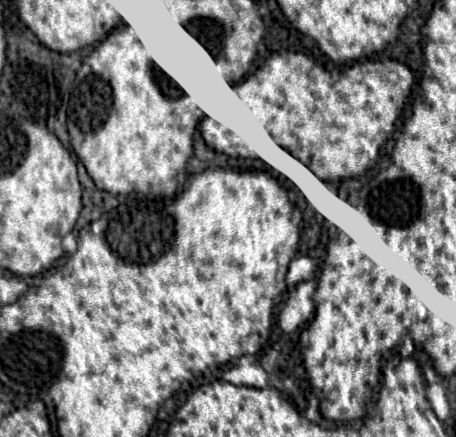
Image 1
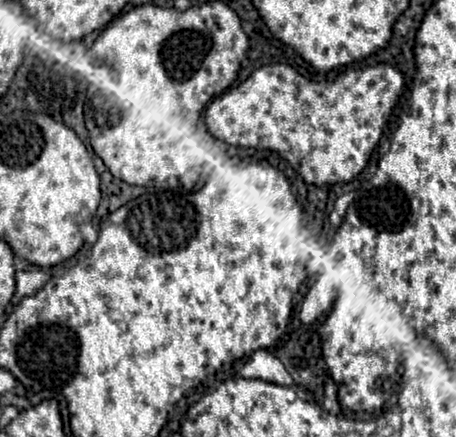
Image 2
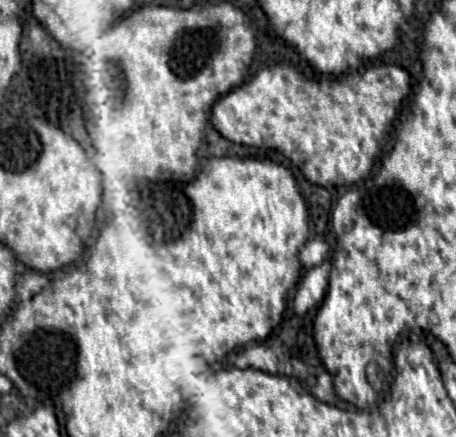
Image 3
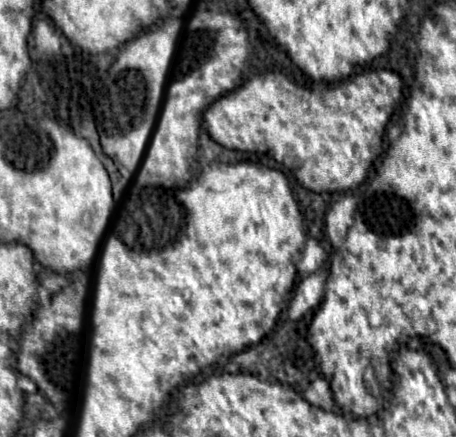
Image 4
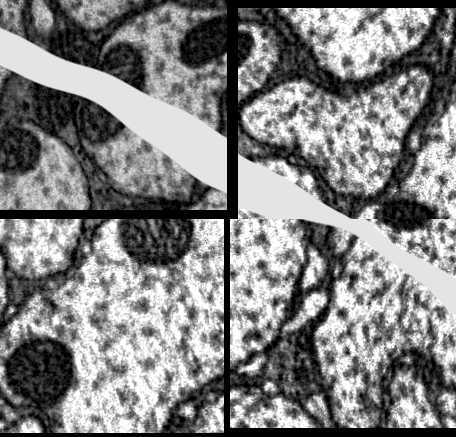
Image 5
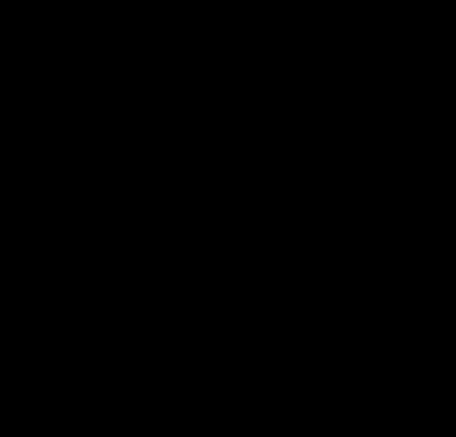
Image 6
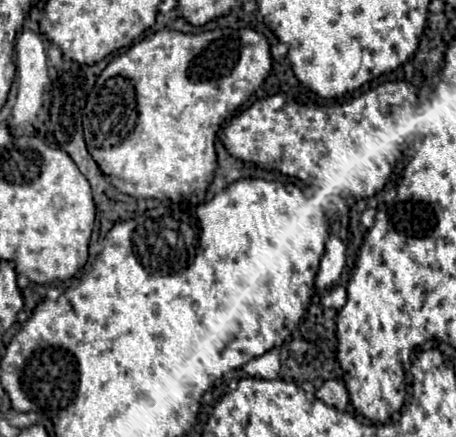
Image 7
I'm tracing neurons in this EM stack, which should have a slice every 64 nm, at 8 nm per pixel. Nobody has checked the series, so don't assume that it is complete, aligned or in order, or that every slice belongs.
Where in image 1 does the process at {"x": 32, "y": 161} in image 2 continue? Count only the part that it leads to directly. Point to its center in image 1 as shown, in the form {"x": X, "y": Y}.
{"x": 14, "y": 190}

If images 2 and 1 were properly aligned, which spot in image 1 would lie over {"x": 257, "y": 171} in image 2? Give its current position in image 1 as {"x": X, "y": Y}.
{"x": 258, "y": 181}

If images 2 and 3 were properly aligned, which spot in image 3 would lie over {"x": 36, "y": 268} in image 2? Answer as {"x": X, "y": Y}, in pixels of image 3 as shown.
{"x": 33, "y": 269}

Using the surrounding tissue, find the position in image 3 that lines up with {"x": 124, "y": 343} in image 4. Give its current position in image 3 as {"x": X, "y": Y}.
{"x": 147, "y": 354}

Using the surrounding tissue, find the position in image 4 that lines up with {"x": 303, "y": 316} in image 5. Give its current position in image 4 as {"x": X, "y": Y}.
{"x": 304, "y": 304}

